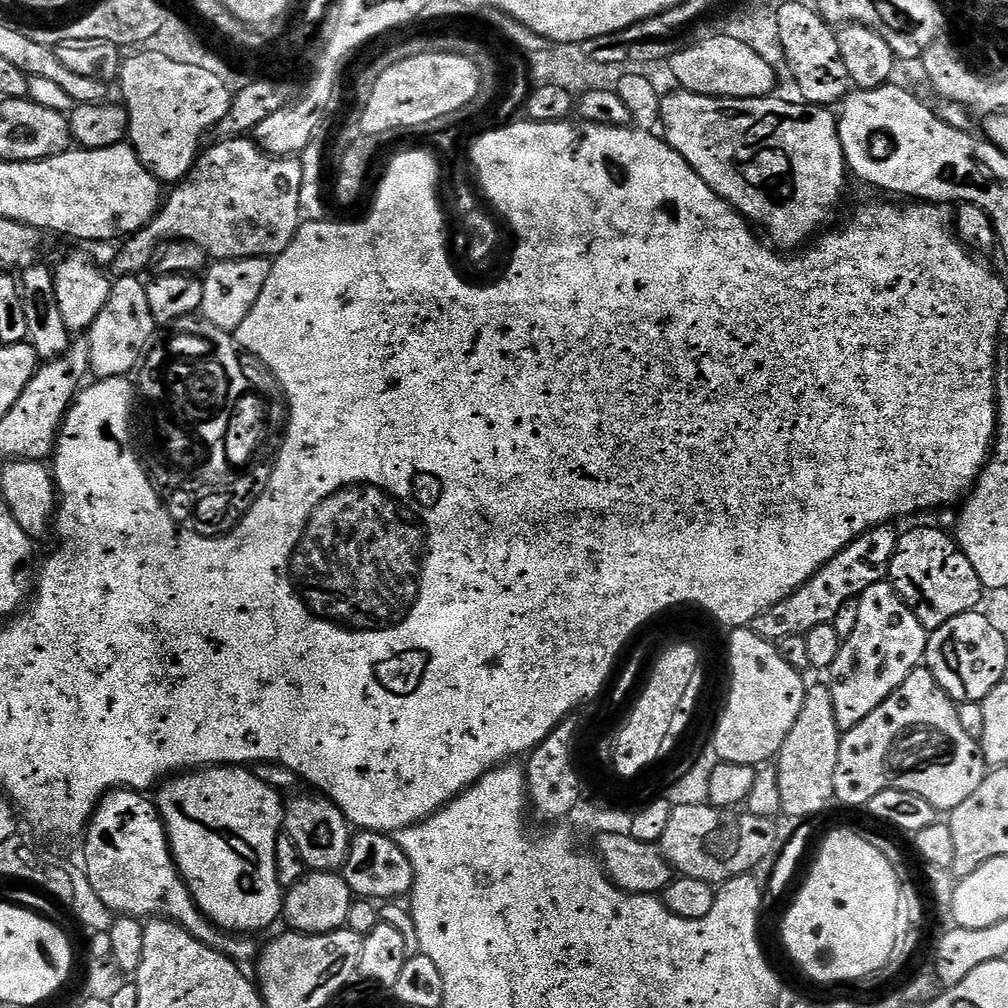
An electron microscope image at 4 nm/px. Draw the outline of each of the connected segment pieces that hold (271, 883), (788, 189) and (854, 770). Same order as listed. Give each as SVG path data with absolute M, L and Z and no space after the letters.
M209 766L165 779L156 794L154 803L168 832L176 869L201 912L228 934L256 934L252 932L260 932L276 919L279 921L286 895L274 870L274 846L282 834L286 807L281 793L266 786L266 782L247 767Z
M683 90L675 91L676 92L665 91L660 98L659 127L661 129L664 128L664 132L662 131L663 139L667 140L669 146L680 154L690 167L696 171L698 178L702 178L702 182L706 182L706 186L710 186L710 190L714 190L714 194L721 196L721 198L724 199L734 211L739 212L745 220L751 222L753 225L760 224L761 229L759 228L759 231L763 233L777 249L803 249L805 245L825 227L823 224L835 214L836 207L839 206L840 199L844 196L846 161L844 159L844 151L842 150L842 142L840 141L840 126L837 113L833 111L831 107L821 106L819 104L805 104L803 102L791 104L788 100L779 100L779 95L776 94L763 96L762 98L722 98L721 96L703 96L702 94L694 94L693 92Z
M926 666L914 671L858 726L847 729L840 737L838 750L838 767L834 769L834 797L841 800L848 808L863 809L874 798L874 794L882 794L882 790L906 790L910 794L918 794L918 798L926 798L930 806L947 814L952 809L962 806L978 786L982 786L984 777L990 769L984 761L980 749L980 741L970 738L962 722L958 722L958 704L951 700L942 690L942 686L934 678L934 674Z

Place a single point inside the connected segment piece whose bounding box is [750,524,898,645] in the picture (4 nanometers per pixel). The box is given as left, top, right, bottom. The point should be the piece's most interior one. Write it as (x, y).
(864, 563)

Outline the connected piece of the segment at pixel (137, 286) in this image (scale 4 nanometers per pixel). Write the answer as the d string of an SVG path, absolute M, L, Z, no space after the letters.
M121 276L112 280L110 298L102 306L102 314L94 318L86 333L90 350L90 372L93 377L105 380L115 376L127 377L136 368L136 363L148 352L158 325L150 314L150 302L146 299L147 283L140 276Z

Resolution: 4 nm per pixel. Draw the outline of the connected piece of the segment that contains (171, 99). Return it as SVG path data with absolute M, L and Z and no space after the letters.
M137 53L121 63L118 79L122 103L128 109L128 140L153 176L172 186L195 168L204 135L228 117L234 96L207 70L182 65L161 54Z

